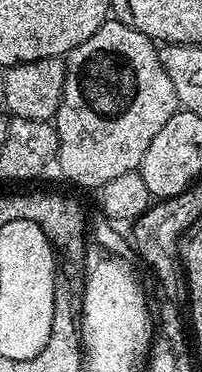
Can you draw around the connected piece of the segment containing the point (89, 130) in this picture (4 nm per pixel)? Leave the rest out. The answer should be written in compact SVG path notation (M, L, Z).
M107 21L100 25L100 29L96 29L96 33L92 33L92 37L88 37L88 41L76 45L76 49L72 49L70 54L65 56L66 76L64 77L64 89L60 97L58 112L56 112L52 120L52 126L58 133L56 167L58 163L63 177L68 182L75 183L78 187L94 187L94 189L100 189L115 177L120 177L129 171L138 170L138 167L142 163L144 152L148 150L148 145L152 145L152 137L156 137L156 133L160 133L160 129L164 129L168 117L172 117L180 107L178 98L176 97L176 89L172 89L172 81L168 77L168 73L164 69L158 53L159 48L156 46L155 40L149 39L144 33L140 33L136 29L132 29L128 25L117 21Z

